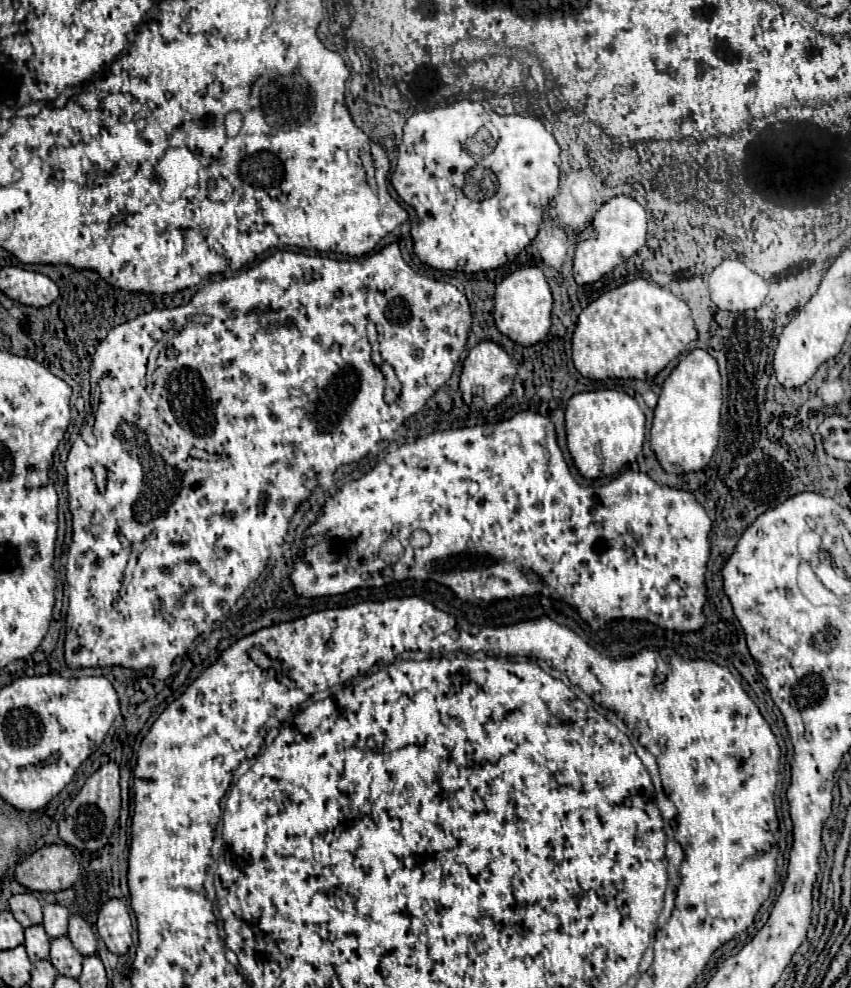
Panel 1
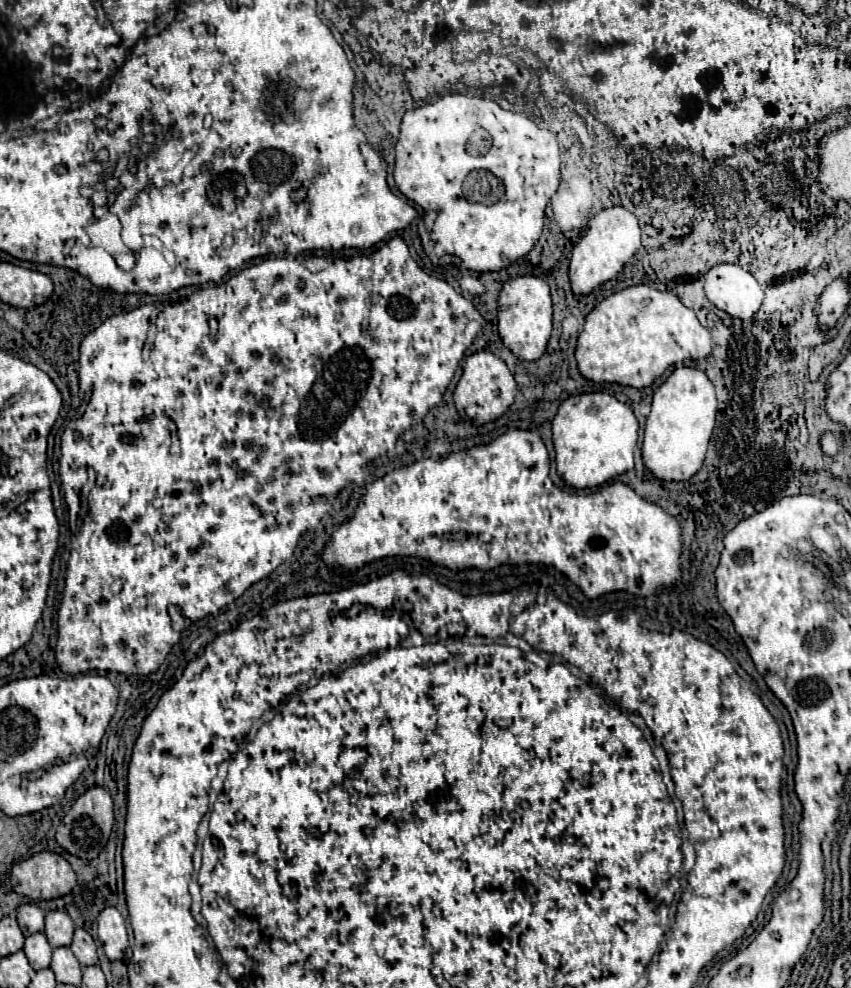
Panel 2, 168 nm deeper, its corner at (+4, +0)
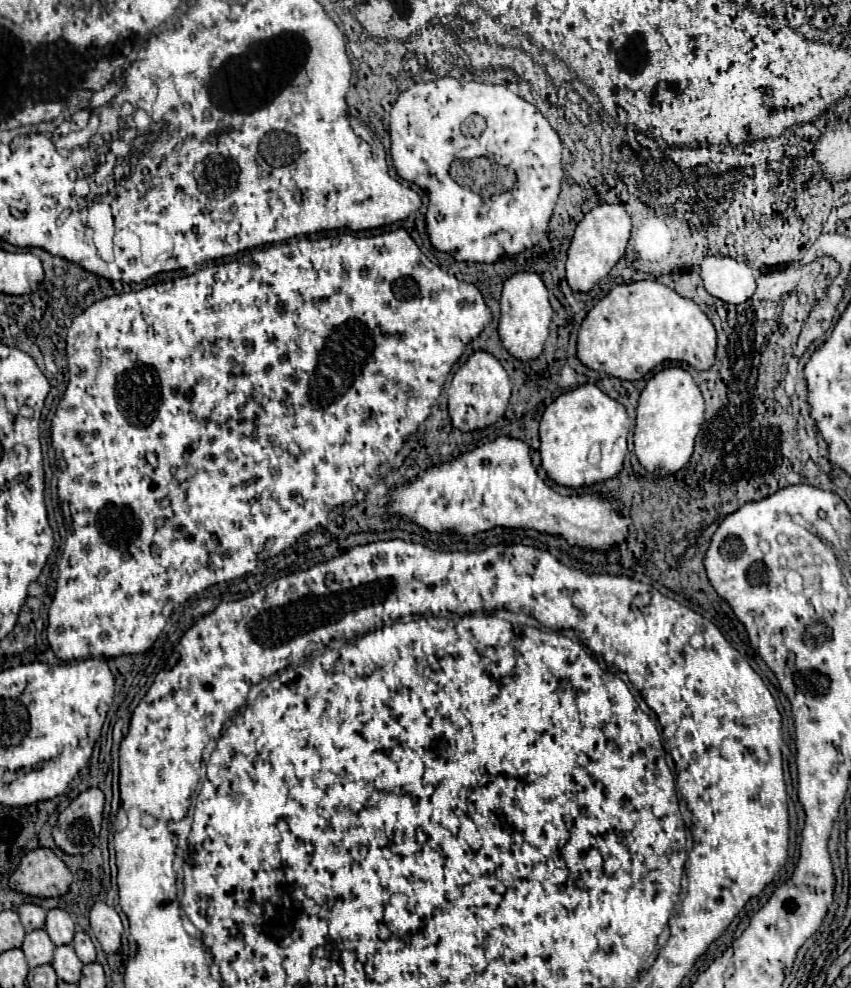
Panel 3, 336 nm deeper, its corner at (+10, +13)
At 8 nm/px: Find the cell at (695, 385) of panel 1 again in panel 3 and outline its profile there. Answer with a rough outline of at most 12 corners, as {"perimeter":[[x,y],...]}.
{"perimeter":[[676,365],[636,409],[634,453],[658,475],[682,469],[704,397]]}

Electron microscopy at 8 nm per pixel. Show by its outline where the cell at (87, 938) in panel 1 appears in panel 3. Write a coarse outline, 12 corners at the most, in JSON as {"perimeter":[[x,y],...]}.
{"perimeter":[[76,929],[72,947],[82,963],[96,961],[88,933]]}

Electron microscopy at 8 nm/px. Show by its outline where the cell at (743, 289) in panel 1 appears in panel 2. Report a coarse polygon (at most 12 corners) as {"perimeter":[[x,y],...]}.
{"perimeter":[[736,264],[704,276],[708,300],[752,318],[764,300],[756,278]]}

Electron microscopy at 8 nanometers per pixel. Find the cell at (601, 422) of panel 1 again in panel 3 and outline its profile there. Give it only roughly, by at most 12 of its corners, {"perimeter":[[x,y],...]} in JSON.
{"perimeter":[[596,385],[540,421],[548,477],[582,487],[622,469],[630,419]]}

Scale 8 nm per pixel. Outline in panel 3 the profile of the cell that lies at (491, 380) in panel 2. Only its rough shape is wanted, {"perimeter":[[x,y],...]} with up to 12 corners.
{"perimeter":[[474,351],[446,391],[452,425],[474,431],[504,415],[512,389],[500,361]]}

